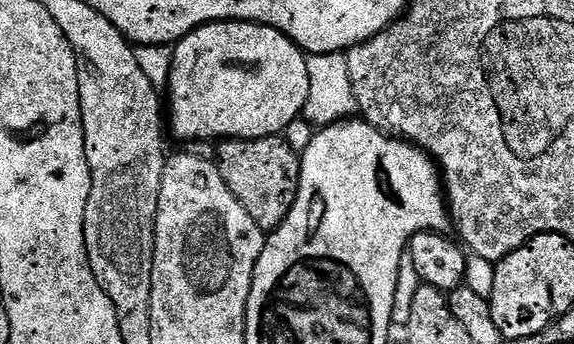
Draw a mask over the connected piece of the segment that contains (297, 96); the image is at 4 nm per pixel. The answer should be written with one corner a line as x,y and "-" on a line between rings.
211,22
207,26
200,26
197,30
190,32
186,38
176,43
173,50
173,60
169,64
169,75
167,77
167,89
169,88
169,122
173,125
173,134
182,138
185,142
209,142
212,138
220,140
248,140
250,138
271,138
284,135
285,130
292,121
302,117
305,100
308,94
306,55
294,45
292,41
285,38
277,31
269,27
262,27
246,22

